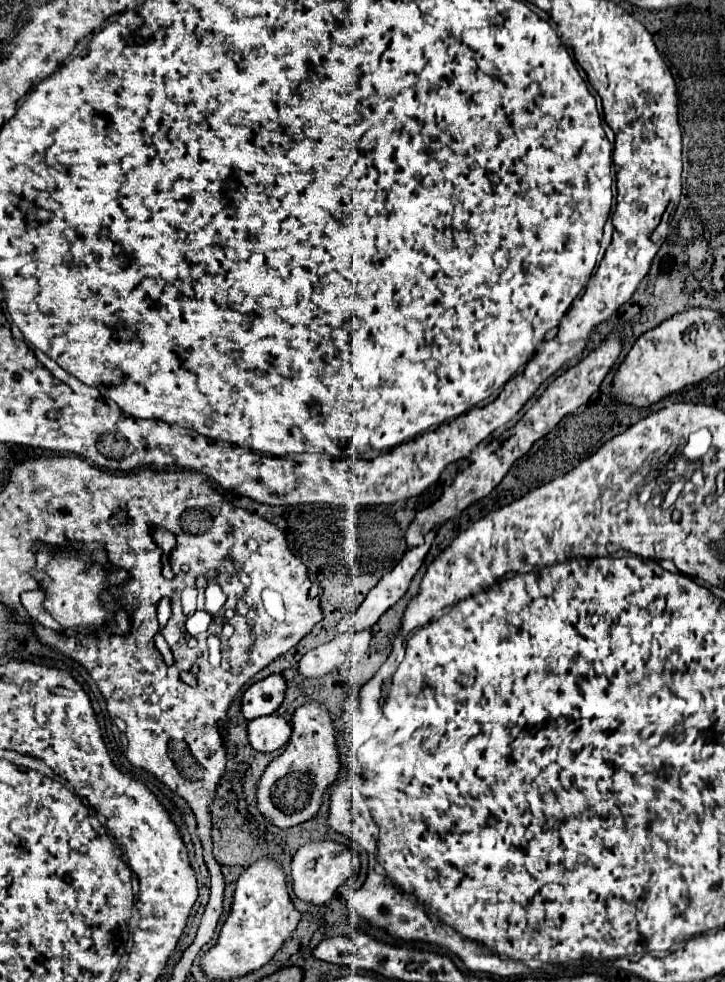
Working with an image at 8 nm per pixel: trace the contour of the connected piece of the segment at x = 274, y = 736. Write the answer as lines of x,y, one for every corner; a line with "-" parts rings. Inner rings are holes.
277,714
251,720
247,726
247,738
255,752
275,752
287,744
291,736
291,726

